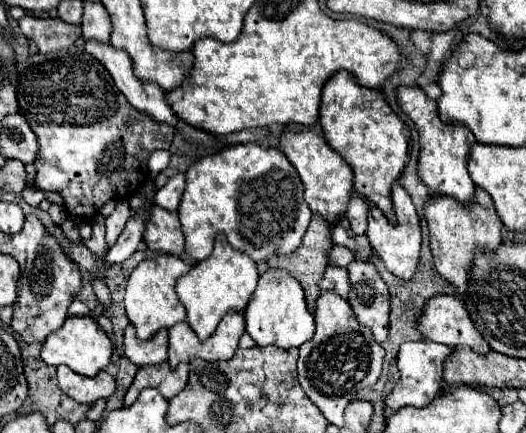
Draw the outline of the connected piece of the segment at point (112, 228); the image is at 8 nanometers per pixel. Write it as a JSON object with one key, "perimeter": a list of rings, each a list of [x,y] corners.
{"perimeter":[[[119,201],[119,205],[115,207],[115,211],[105,219],[105,225],[107,225],[105,243],[107,243],[109,247],[115,245],[117,237],[119,237],[121,231],[125,229],[127,219],[129,219],[129,203],[127,203],[127,201]]]}

